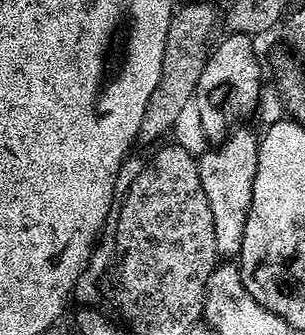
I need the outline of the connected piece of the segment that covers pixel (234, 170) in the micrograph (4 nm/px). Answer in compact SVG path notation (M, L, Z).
M247 126L232 131L212 152L198 157L201 174L201 190L209 198L209 210L213 214L213 238L217 238L217 250L223 258L238 257L245 234L245 222L253 198L253 178L257 174L259 136L251 133Z

